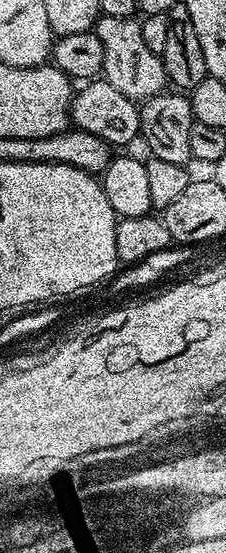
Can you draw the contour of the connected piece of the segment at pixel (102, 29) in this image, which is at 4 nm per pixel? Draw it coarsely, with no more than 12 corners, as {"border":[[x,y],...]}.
{"border":[[101,16],[103,78],[144,102],[166,91],[168,76],[140,23]]}

